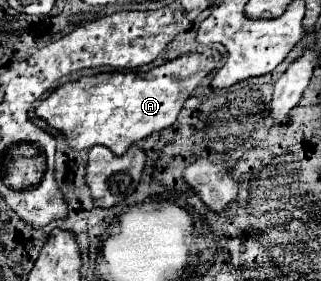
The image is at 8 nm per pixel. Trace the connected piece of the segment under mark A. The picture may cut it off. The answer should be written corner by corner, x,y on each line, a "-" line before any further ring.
217,51
215,55
189,53
155,67
149,73
115,71
85,75
59,85
35,107
35,115
63,133
75,151
103,145
115,155
123,155
135,141
173,125
179,111
183,109
183,103
191,97
203,77
207,77
219,65
219,61
221,55

